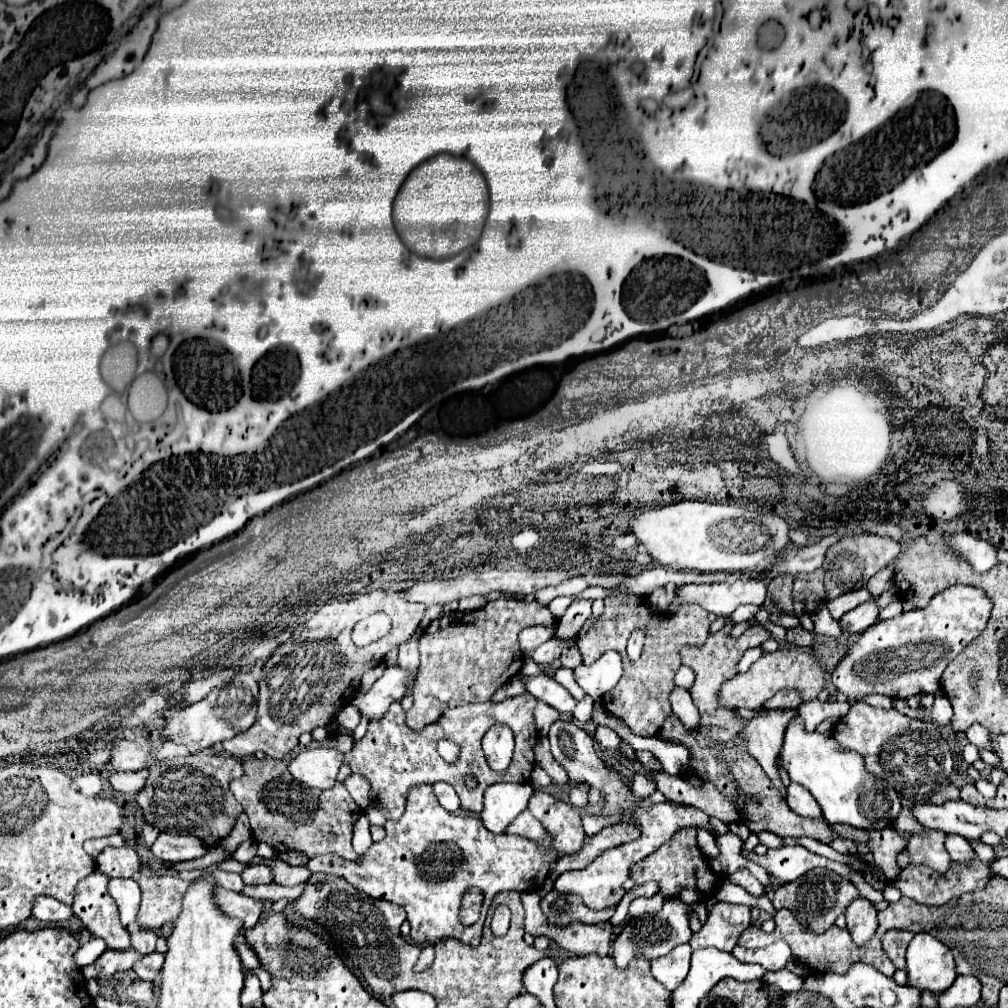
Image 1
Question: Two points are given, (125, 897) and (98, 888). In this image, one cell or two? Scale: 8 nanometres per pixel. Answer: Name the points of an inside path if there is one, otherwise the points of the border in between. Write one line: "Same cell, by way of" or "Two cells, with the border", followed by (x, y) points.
Two cells, with the border (111, 879), (109, 881), (108, 888), (110, 896), (112, 896), (112, 898), (116, 901), (122, 926), (130, 928)

